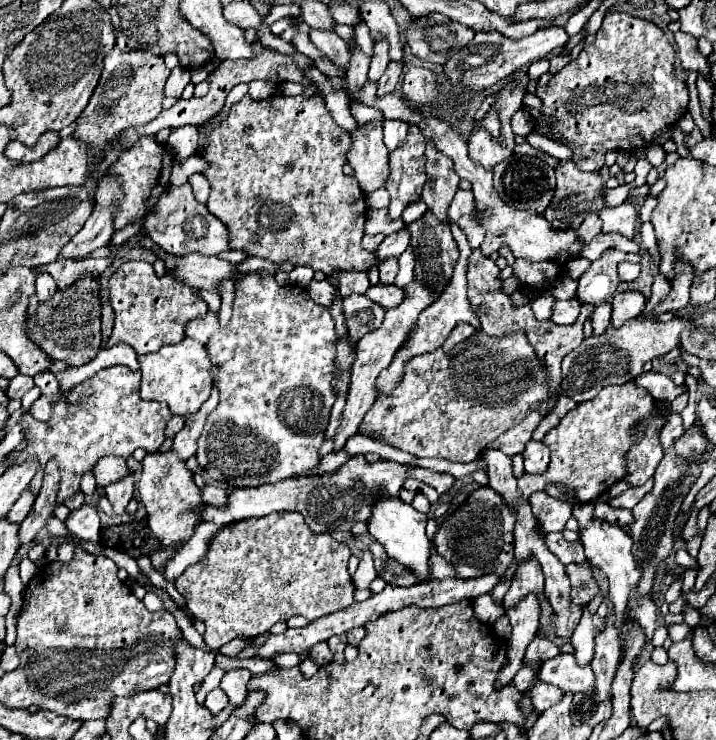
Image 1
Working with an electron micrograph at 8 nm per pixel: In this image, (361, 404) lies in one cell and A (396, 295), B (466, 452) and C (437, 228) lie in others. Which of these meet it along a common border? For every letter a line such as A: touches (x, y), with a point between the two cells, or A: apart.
A: touches (399, 303)
B: touches (365, 413)
C: touches (428, 286)

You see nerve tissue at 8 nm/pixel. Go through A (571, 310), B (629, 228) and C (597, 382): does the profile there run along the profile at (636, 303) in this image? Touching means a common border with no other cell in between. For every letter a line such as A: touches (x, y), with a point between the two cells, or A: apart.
A: apart
B: apart
C: touches (624, 322)

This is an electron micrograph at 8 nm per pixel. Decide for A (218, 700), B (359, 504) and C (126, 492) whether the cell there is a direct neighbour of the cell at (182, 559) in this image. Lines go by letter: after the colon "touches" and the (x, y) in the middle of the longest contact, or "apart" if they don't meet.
A: apart
B: touches (213, 522)
C: apart

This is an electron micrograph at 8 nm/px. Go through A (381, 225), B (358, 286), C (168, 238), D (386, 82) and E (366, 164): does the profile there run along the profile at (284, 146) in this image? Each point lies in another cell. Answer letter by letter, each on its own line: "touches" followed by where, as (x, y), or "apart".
A: touches (365, 222)
B: touches (347, 271)
C: touches (220, 221)
D: apart
E: touches (349, 147)

